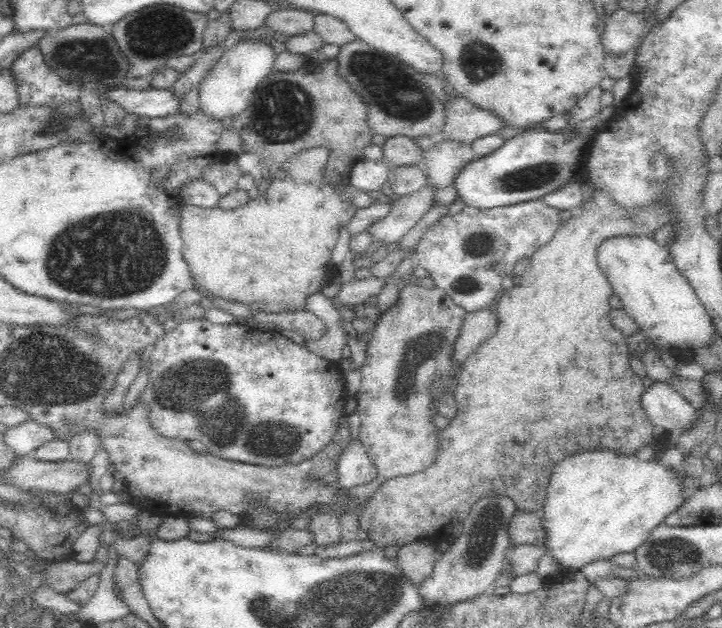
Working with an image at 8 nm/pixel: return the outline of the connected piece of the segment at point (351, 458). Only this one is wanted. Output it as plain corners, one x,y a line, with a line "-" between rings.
359,442
348,446
340,458
340,483
344,487
364,485
378,478
378,469

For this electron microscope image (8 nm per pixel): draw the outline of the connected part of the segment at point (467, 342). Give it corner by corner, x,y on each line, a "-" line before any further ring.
495,302
467,312
460,332
461,338
458,338
459,342
454,346
454,360
464,362
478,348
478,344
482,344
498,330
499,324
500,313
496,311

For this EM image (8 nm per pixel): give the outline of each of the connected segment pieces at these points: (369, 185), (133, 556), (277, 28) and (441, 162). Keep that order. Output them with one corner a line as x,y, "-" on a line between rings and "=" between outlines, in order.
366,158
359,159
352,167
350,182
354,183
358,190
378,195
382,184
387,180
388,171
386,164
=
107,528
100,538
100,544
112,546
118,552
118,558
122,557
134,563
136,567
140,567
148,557
150,541
138,536
131,540
120,538
119,534
114,531
114,528
=
282,9
272,12
265,24
275,32
291,37
314,30
314,18
316,18
316,13
313,11
=
437,139
437,144
425,152
423,167
427,178
442,188
454,185
462,168
470,166
477,158
471,145
444,143

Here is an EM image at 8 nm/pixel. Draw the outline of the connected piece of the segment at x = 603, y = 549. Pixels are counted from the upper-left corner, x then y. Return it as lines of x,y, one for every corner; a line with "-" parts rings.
612,447
595,448
594,450
589,450
588,452
576,452
572,456
565,456
554,468
551,479
549,480
549,485
547,488
547,498
543,506
543,521
546,525
546,531
549,534
549,544
546,549
550,549
552,553
555,554
556,559
561,565
561,571
575,568
576,571
581,569
584,565
588,563
593,563
598,560
611,559
611,557
619,553
634,553
638,548
642,547
652,536
652,532
665,524
666,518
676,514
680,508
684,508
684,504
690,500
690,488
686,486
690,480
697,480
698,476
688,473
686,469
674,468
674,466
666,466
664,462
660,459
659,454
650,455
649,457
640,457
637,451
626,453
620,451
620,449

